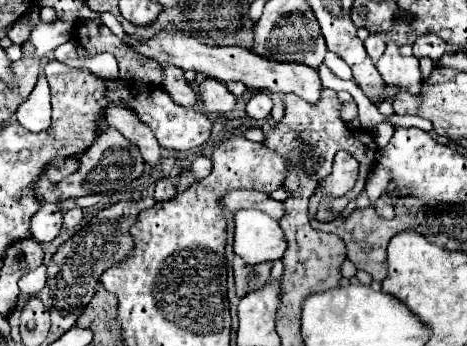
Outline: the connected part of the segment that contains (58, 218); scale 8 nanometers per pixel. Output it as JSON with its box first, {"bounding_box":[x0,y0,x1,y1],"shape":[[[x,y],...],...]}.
{"bounding_box":[31,204,63,242],"shape":[[[43,204],[31,220],[31,234],[37,242],[51,242],[63,228],[63,214],[57,204]]]}

